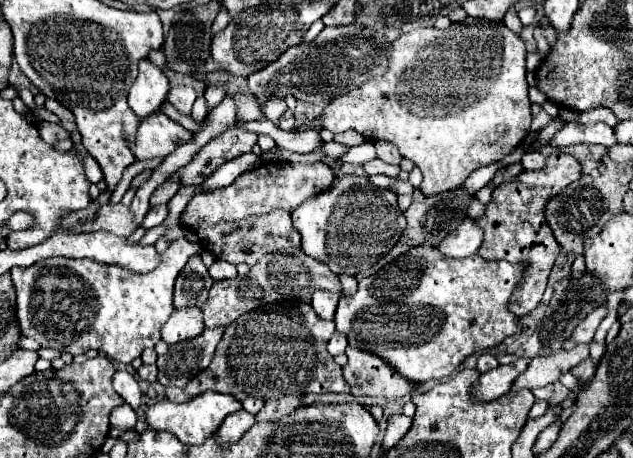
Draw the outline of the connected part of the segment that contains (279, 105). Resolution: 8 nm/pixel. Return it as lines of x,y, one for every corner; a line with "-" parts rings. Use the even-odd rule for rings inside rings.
270,97
266,99
266,103
262,105
262,111
266,115
266,119
270,119
272,123
278,125
278,119
282,117
282,113
286,111
286,103
284,99
278,99
278,97

